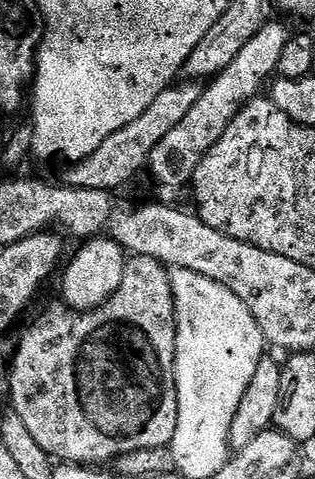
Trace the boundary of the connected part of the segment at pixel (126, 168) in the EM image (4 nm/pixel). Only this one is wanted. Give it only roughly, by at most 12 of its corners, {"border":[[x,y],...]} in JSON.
{"border":[[198,81],[172,84],[66,185],[115,192],[197,104]]}

